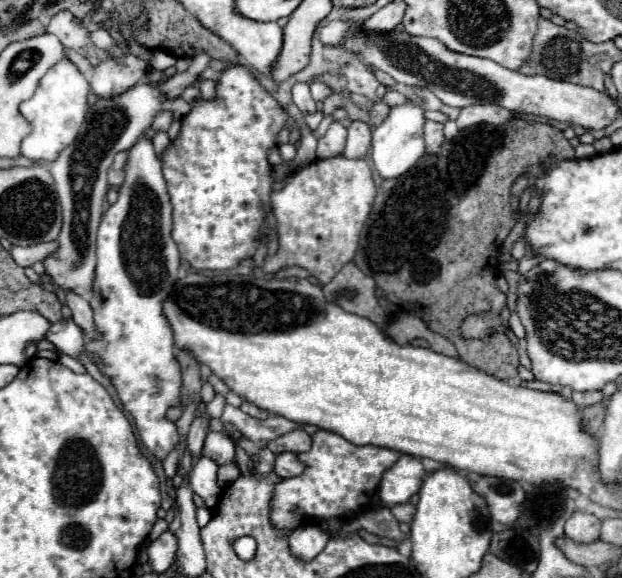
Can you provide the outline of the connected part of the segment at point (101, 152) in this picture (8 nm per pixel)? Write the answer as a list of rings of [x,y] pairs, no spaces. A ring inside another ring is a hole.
[[[148,81],[130,87],[118,97],[98,97],[90,103],[86,121],[74,143],[68,145],[58,155],[58,159],[48,165],[62,203],[62,231],[56,239],[58,247],[42,261],[44,275],[54,287],[76,295],[86,295],[92,291],[96,269],[96,231],[102,217],[102,203],[108,191],[106,171],[112,165],[114,155],[130,149],[140,139],[140,135],[150,129],[154,117],[162,111],[170,111],[174,119],[182,119],[190,111],[190,103],[186,103],[182,97],[168,99],[158,89],[158,85]]]

